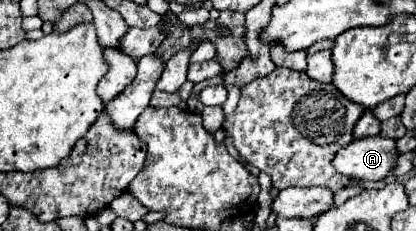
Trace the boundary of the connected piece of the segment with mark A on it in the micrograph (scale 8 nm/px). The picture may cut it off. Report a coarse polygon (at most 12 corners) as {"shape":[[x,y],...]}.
{"shape":[[355,139],[333,159],[339,173],[361,181],[393,175],[395,139]]}

